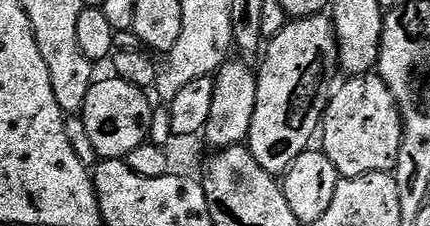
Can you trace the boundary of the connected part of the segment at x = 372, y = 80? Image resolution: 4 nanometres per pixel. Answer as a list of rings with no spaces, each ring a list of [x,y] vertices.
[[[374,71],[351,76],[337,89],[338,86],[322,114],[321,152],[332,159],[332,167],[342,179],[365,173],[390,173],[398,162],[402,142],[402,116],[392,91]]]

